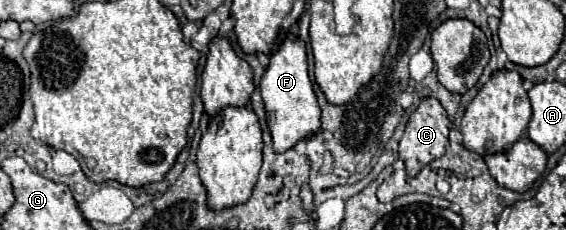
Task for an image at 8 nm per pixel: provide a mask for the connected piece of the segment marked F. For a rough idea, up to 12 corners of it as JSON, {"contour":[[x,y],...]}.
{"contour":[[284,38],[260,82],[274,150],[320,128],[306,42]]}

